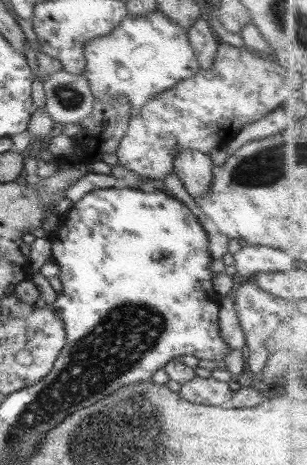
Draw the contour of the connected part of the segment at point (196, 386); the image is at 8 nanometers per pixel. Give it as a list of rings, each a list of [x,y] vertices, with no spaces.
[[[196,375],[192,380],[181,383],[178,391],[180,398],[192,404],[213,407],[227,405],[232,393],[226,382],[212,379],[212,377],[200,378]]]

